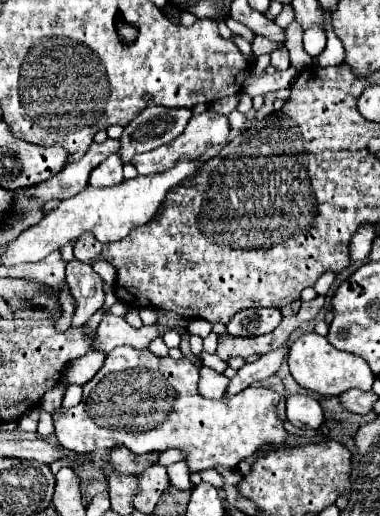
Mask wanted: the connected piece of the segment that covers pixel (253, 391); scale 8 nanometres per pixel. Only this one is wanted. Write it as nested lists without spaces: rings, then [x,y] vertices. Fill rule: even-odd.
[[[118,346],[106,354],[104,366],[98,374],[84,384],[84,396],[78,406],[62,412],[56,410],[52,414],[58,442],[74,450],[76,454],[88,454],[96,450],[112,450],[118,446],[126,446],[134,454],[150,454],[164,452],[170,448],[178,448],[186,454],[186,466],[190,474],[206,470],[206,468],[236,468],[242,460],[252,458],[264,446],[284,446],[288,442],[288,432],[284,424],[278,420],[274,408],[278,402],[278,394],[268,388],[246,388],[230,398],[222,396],[218,400],[204,398],[198,392],[198,368],[188,362],[188,358],[172,360],[154,356],[150,350],[138,350],[134,346]]]

